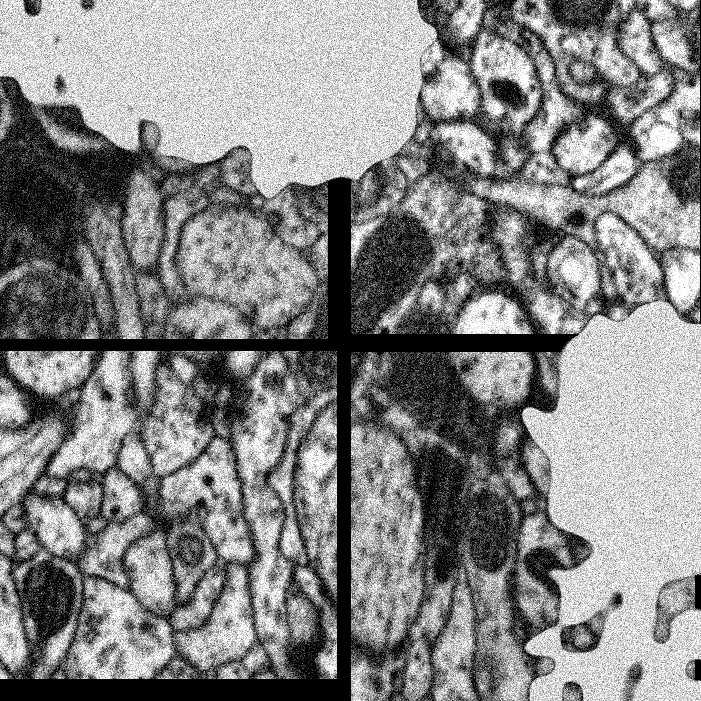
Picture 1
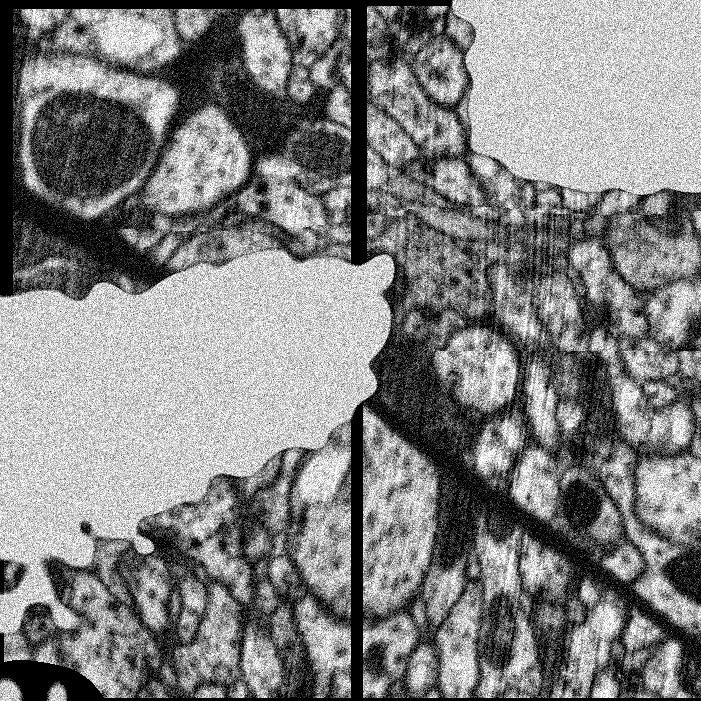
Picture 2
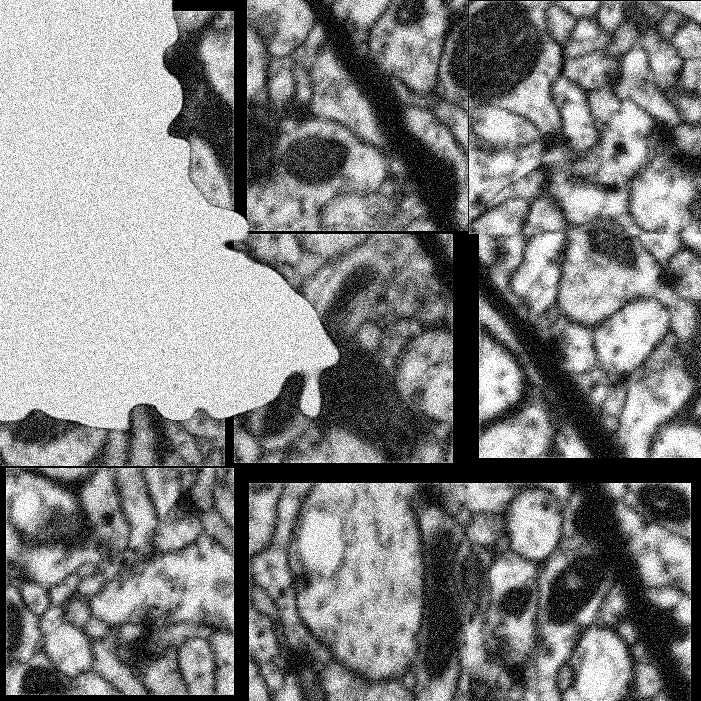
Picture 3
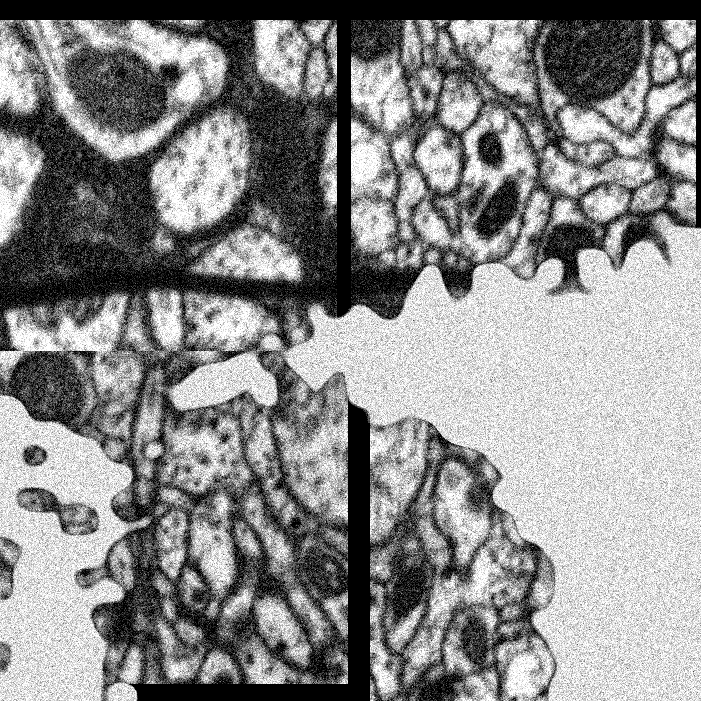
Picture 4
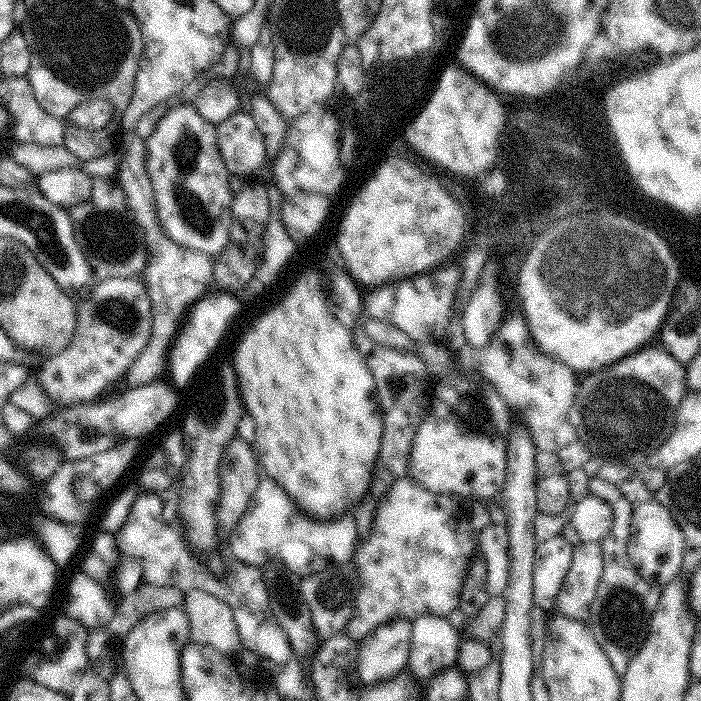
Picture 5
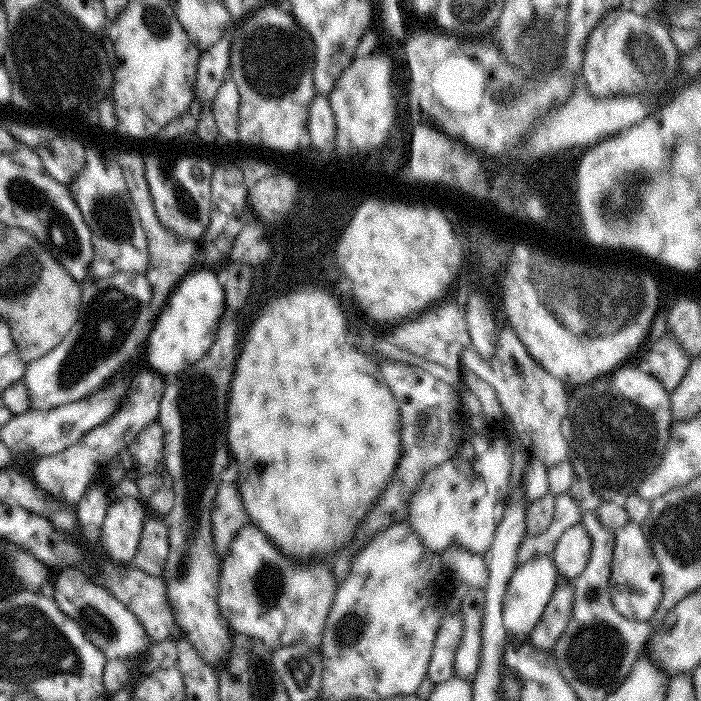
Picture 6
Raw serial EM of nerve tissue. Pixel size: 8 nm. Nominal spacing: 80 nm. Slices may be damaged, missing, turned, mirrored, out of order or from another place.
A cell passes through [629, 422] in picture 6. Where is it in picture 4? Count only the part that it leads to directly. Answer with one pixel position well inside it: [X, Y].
[45, 388]

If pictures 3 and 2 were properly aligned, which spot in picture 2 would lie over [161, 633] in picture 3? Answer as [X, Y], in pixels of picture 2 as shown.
[164, 556]

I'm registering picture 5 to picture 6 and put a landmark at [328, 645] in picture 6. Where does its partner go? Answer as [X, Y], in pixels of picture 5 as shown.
[356, 573]

